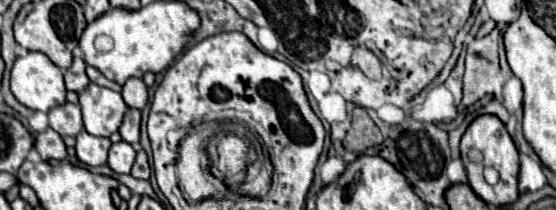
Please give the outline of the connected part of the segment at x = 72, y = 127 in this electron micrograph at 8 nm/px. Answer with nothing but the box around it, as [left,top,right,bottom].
[49,102,83,136]

